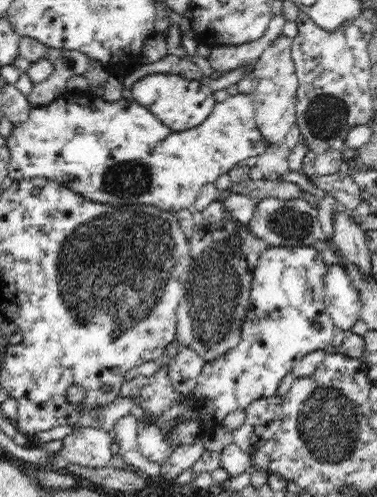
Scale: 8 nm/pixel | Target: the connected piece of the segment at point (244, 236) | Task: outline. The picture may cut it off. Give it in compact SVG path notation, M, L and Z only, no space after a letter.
M227 217L220 222L207 223L205 227L195 227L189 247L191 266L186 286L191 288L184 288L184 299L176 310L176 342L180 347L193 350L205 364L208 364L228 354L242 341L243 323L246 321L246 315L249 314L252 304L254 272L261 255L269 246L261 238L256 238L248 225Z

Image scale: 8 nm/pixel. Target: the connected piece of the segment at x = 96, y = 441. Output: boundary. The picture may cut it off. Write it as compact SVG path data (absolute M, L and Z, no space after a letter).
M75 425L76 430L62 439L63 449L52 467L65 467L76 463L90 468L112 467L116 454L112 439L103 429L93 429Z

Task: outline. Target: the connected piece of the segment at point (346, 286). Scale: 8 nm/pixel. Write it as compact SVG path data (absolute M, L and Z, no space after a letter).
M332 265L328 268L324 282L325 304L329 318L337 330L350 332L361 319L360 294L343 267Z

